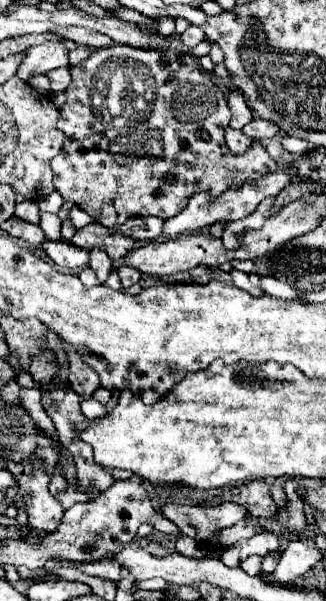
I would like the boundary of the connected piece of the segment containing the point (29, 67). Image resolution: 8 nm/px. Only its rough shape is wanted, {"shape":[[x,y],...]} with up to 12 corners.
{"shape":[[48,41],[26,51],[16,75],[28,81],[68,67],[64,41]]}

